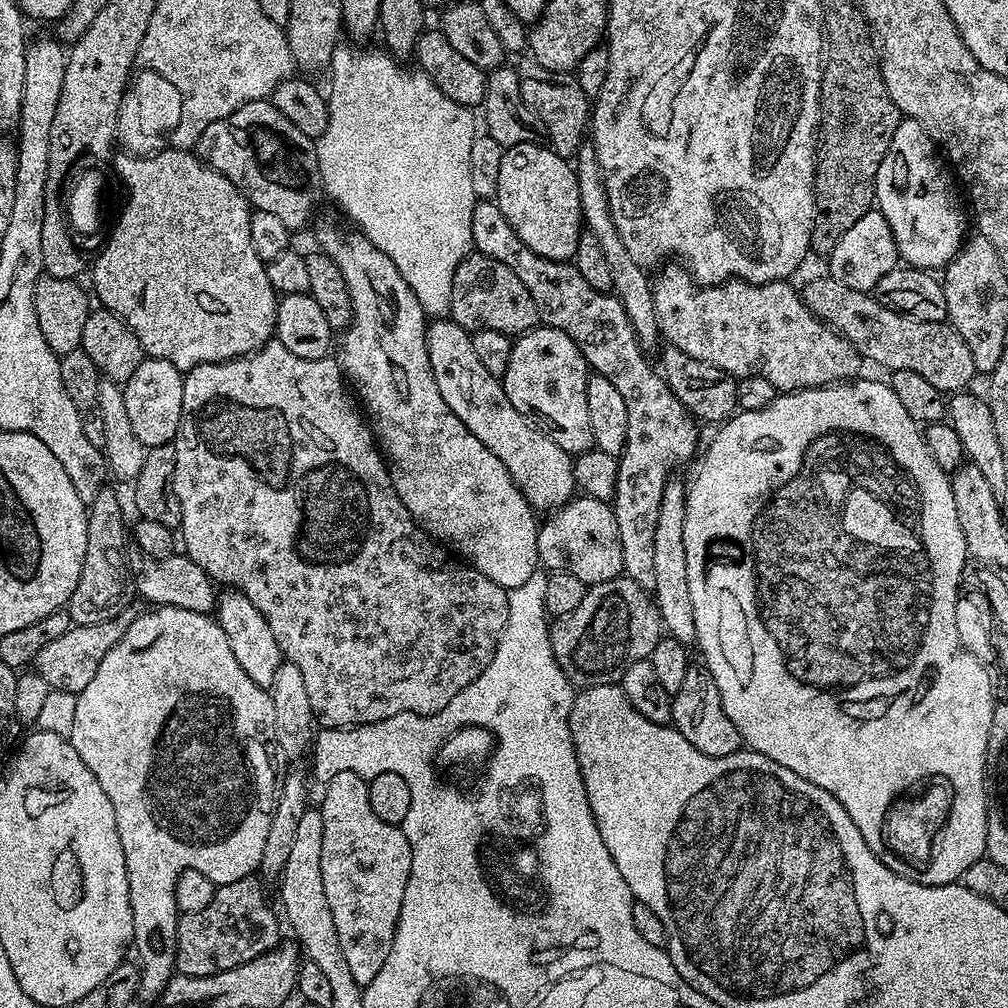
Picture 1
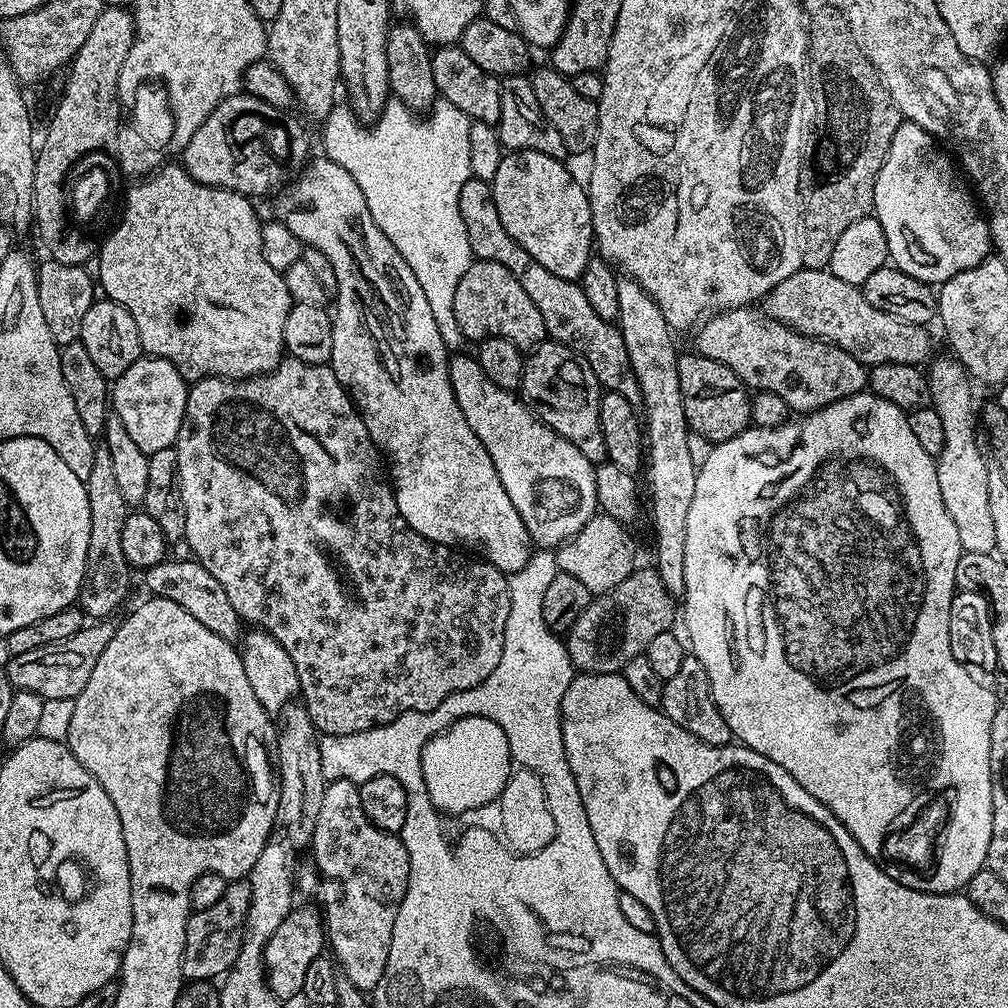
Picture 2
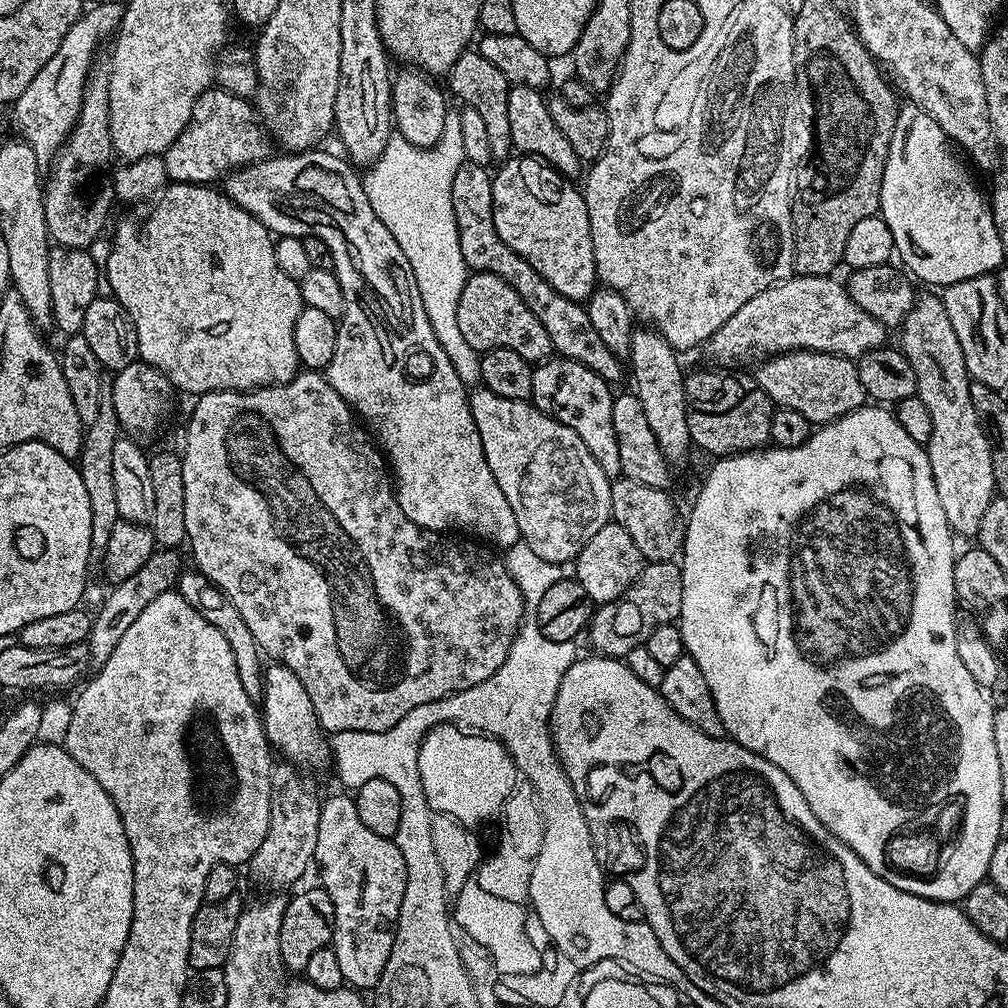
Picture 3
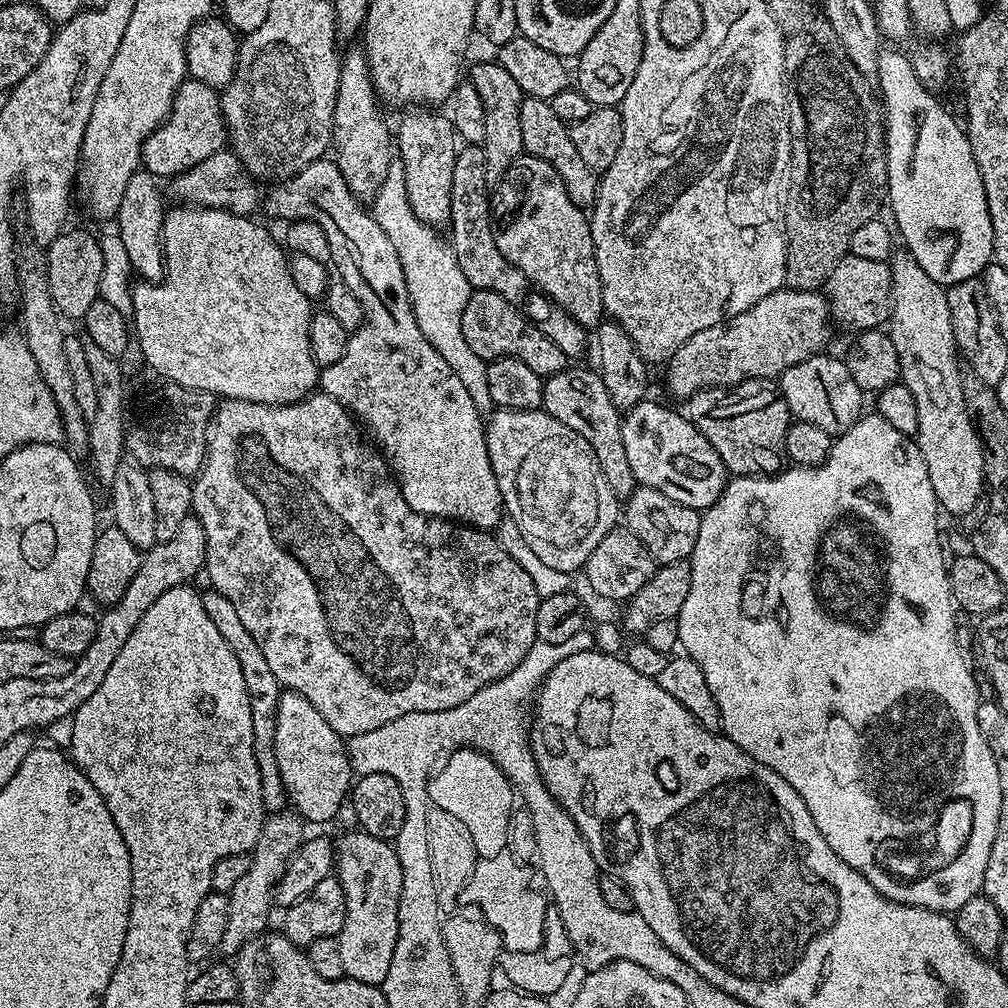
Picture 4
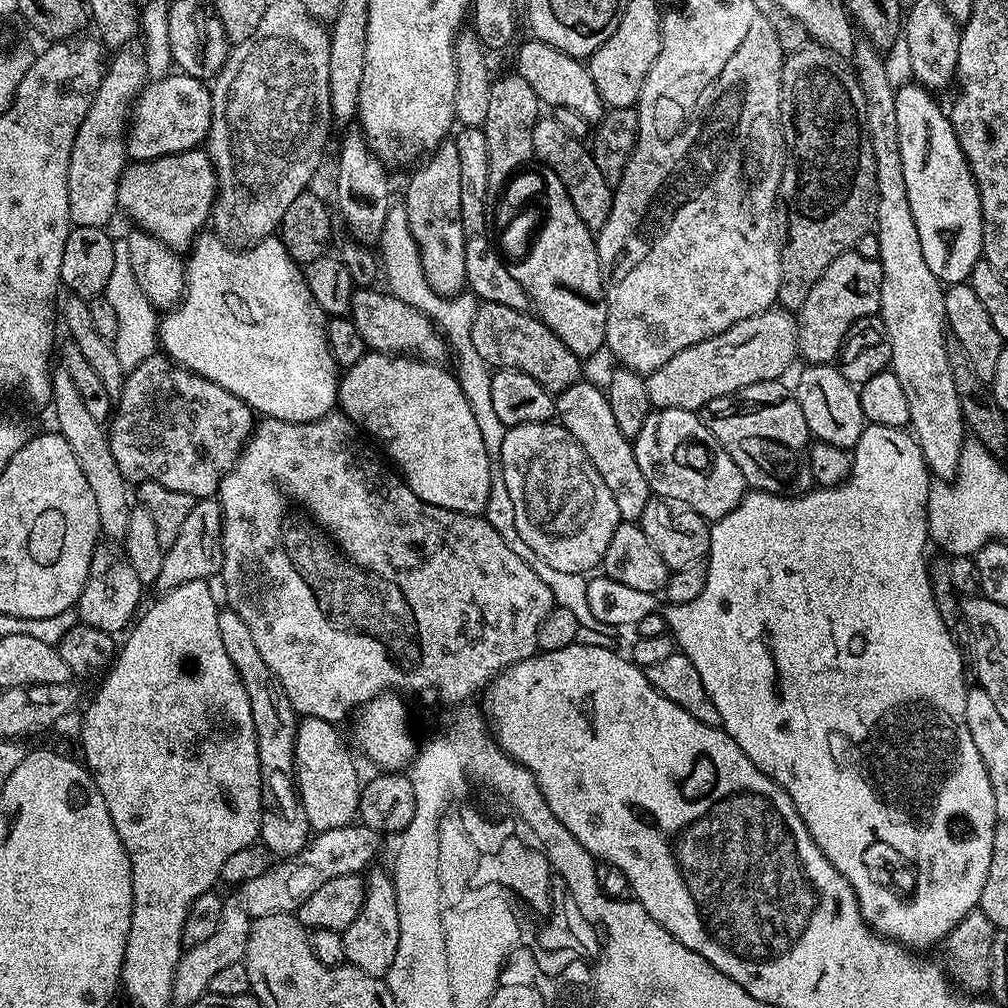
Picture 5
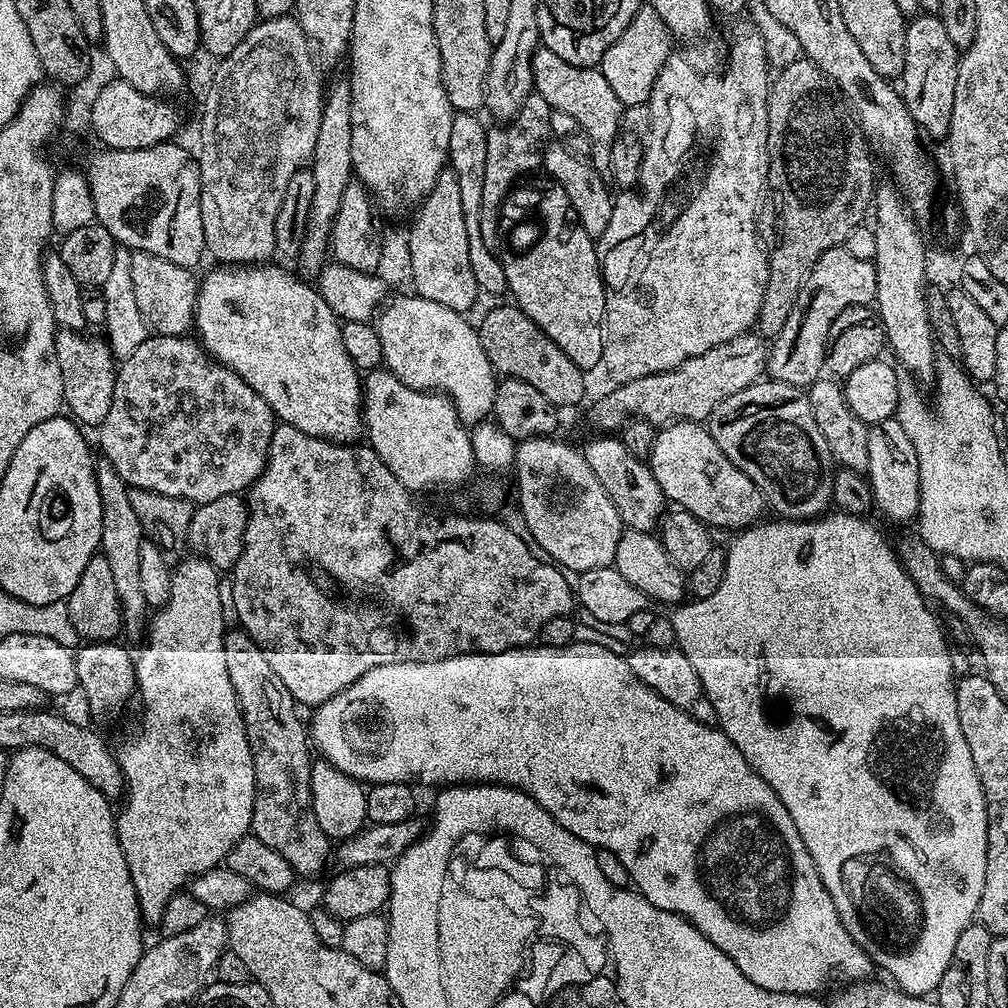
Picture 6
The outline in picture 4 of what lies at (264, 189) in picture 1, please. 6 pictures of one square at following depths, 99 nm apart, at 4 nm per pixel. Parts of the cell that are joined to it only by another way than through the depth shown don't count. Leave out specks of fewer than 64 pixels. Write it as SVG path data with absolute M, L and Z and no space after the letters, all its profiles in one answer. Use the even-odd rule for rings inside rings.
M185 79L176 92L167 118L153 130L142 146L140 163L143 171L157 178L171 178L198 166L198 162L206 162L210 154L225 151L229 143L228 126L224 122L220 98L221 93L206 86L206 82Z

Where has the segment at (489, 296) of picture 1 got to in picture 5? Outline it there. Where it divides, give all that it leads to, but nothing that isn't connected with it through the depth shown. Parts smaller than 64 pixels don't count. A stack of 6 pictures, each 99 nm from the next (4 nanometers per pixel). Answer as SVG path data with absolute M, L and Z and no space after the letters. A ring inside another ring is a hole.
M498 302L481 303L474 314L474 330L470 330L474 350L478 350L493 369L522 370L522 374L530 374L530 378L548 392L559 394L581 379L581 357L576 356L574 350L570 350L570 346L566 346L566 342L562 342L562 338L535 315L527 316L520 311L519 307L498 306Z

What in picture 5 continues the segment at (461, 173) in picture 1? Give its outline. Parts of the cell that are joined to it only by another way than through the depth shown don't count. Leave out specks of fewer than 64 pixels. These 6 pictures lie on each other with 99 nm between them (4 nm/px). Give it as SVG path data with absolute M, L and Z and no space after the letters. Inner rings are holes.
M403 206L389 207L386 224L382 226L382 234L378 241L378 264L382 269L382 280L388 283L385 284L387 291L402 302L406 302L406 306L414 306L414 310L428 317L443 336L445 345L450 349L450 356L456 359L454 375L462 386L462 394L466 394L466 402L470 402L474 422L478 425L478 431L482 433L482 442L486 444L488 455L492 458L499 457L502 438L506 438L508 429L494 411L494 398L490 395L493 369L482 358L482 354L474 350L474 338L470 338L470 330L474 330L474 314L478 307L476 297L467 290L456 296L443 296L433 290L430 282L426 282L426 274L422 270L422 258L418 254L414 234L410 234Z

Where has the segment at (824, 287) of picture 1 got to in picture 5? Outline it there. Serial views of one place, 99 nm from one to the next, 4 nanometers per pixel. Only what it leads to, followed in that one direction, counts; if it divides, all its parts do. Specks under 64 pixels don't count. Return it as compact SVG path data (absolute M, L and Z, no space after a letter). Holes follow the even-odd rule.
M773 306L750 318L742 318L730 330L714 334L686 350L678 350L670 362L647 373L646 394L653 406L696 412L714 398L734 394L751 384L780 380L798 356L798 320L791 311Z

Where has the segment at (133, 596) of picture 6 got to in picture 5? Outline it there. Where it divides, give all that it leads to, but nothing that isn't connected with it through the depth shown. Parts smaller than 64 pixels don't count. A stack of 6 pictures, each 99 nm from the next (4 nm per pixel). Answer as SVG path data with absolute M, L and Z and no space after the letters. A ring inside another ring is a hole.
M63 366L52 372L52 398L50 409L56 415L55 431L59 432L66 442L70 442L70 450L74 450L74 458L78 458L78 466L82 466L82 474L86 474L86 486L94 494L94 502L98 505L101 533L109 541L123 541L126 525L130 520L133 505L130 500L130 484L124 479L122 470L118 470L118 462L114 462L114 454L110 454L110 442L105 425L95 420L87 412L82 403L82 396L74 386L70 374L66 374Z

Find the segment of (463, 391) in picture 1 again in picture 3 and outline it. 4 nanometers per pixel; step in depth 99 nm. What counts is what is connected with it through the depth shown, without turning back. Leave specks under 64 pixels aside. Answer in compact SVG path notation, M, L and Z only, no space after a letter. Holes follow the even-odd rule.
M480 386L469 395L470 410L474 414L474 426L478 426L478 434L482 438L482 450L486 454L486 462L498 486L502 486L502 494L506 494L506 502L510 502L510 510L514 510L514 518L518 518L518 530L523 543L551 564L567 565L575 561L576 555L612 520L610 506L610 490L612 480L594 462L594 454L586 450L586 442L553 416L539 412L535 404L526 400L511 400L494 394L489 388Z

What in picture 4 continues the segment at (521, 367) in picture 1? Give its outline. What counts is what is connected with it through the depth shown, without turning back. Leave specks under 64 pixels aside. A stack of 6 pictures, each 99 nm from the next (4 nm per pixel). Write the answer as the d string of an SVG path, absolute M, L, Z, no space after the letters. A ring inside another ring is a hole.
M569 366L544 380L543 411L558 418L558 422L566 422L574 434L582 434L582 438L590 442L594 458L598 458L606 482L610 482L610 490L614 490L617 498L627 498L638 485L626 458L626 446L622 446L622 413L610 402L610 390L606 390L599 371L576 367L580 366Z

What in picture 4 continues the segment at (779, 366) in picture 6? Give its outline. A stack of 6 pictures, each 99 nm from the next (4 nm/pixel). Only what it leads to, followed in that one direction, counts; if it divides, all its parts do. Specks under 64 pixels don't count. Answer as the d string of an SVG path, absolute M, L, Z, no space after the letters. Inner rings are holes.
M847 255L830 270L822 285L830 316L837 325L853 324L853 329L880 328L889 323L892 314L892 270L885 261L870 261ZM837 320L837 321L836 321Z

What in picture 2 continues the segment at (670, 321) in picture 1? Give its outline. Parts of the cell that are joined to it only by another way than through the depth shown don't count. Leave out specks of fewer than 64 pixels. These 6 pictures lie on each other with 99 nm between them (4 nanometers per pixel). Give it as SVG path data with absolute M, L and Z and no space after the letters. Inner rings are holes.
M756 306L726 308L723 312L709 315L699 325L696 334L695 351L714 362L722 362L722 366L730 366L730 370L734 370L734 374L738 374L740 381L749 389L778 394L796 414L817 412L819 408L830 406L868 388L869 369L858 363L850 354L846 354L846 350L824 340L816 340L812 336L795 332L793 328L778 323Z

